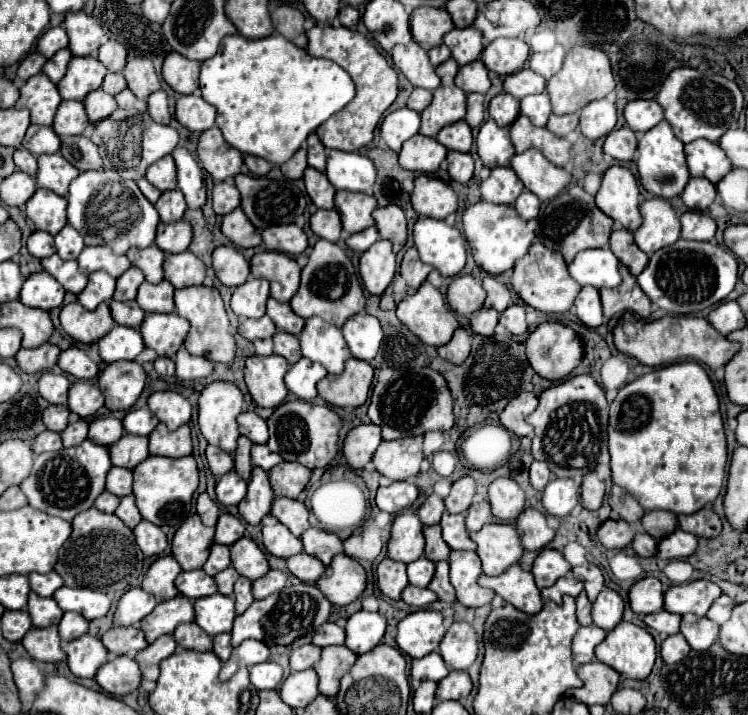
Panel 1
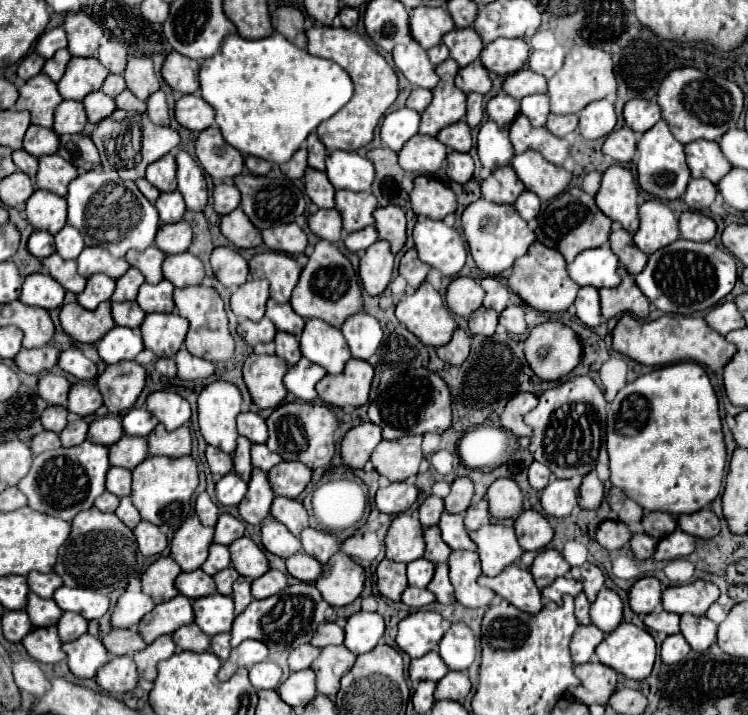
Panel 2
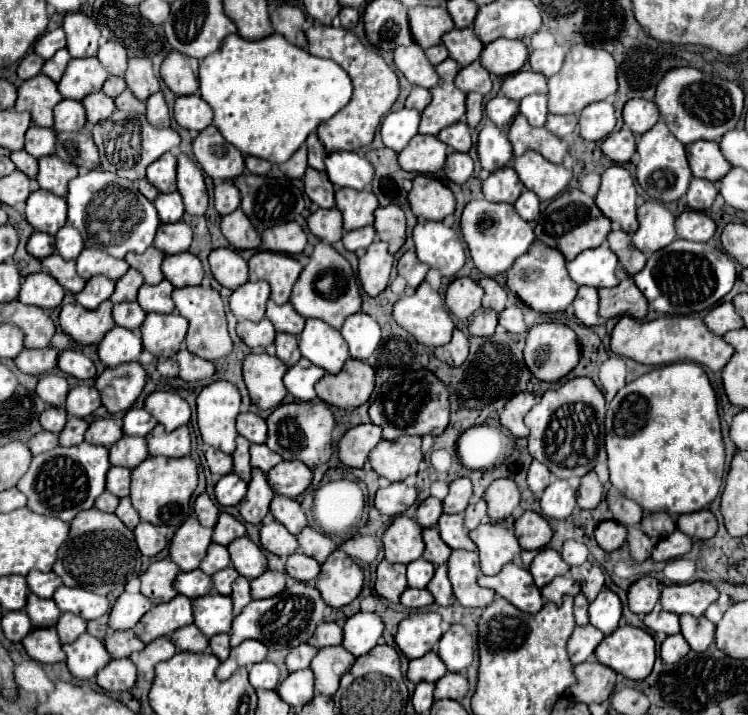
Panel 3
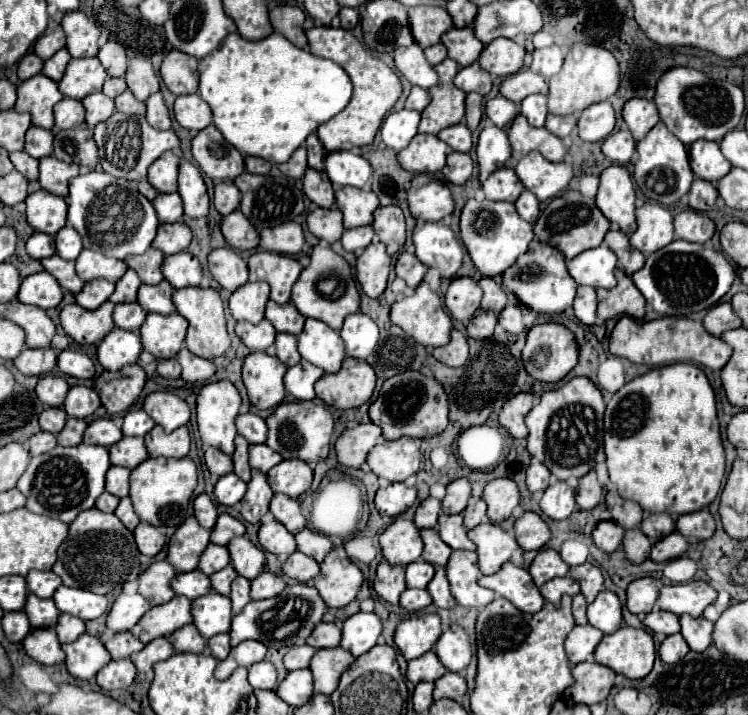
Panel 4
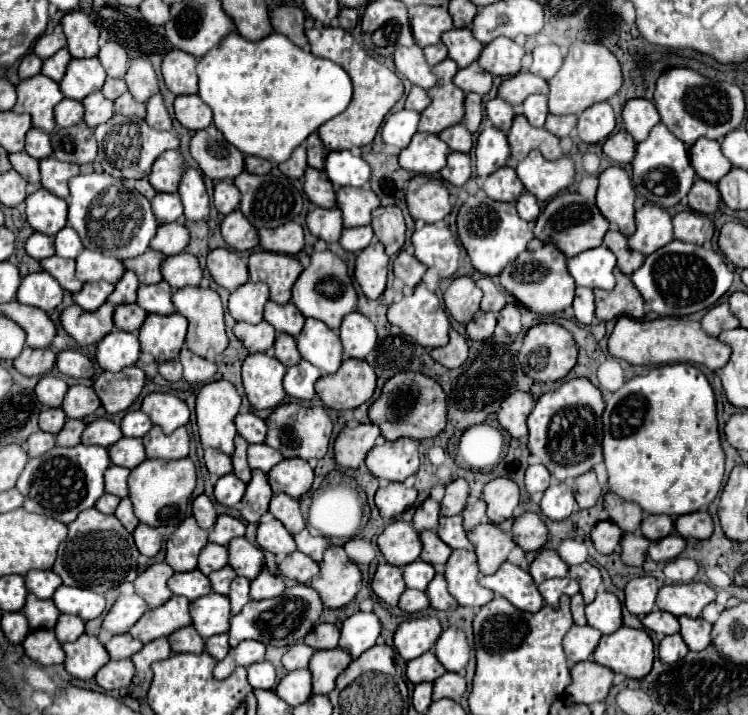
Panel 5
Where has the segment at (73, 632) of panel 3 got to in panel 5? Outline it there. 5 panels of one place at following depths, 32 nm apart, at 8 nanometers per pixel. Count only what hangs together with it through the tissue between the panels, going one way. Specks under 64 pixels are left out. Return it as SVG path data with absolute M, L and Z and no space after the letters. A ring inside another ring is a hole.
M60 614L60 620L56 624L56 638L58 642L74 642L78 636L84 634L84 622L78 616Z

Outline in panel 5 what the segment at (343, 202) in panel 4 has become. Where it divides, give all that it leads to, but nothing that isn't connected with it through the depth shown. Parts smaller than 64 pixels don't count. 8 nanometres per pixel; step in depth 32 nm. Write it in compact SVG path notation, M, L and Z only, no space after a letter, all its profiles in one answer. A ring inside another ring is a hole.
M344 186L336 192L336 206L344 214L344 228L366 226L372 222L372 210L380 206L380 198L372 190Z

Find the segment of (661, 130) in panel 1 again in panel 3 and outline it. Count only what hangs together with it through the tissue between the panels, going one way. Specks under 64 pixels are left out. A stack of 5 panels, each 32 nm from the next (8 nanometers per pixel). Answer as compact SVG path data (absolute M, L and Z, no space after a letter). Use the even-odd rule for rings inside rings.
M660 120L652 130L648 130L638 140L638 164L636 164L636 180L642 190L660 202L674 202L686 194L688 184L692 180L692 172L688 168L684 144L678 142L664 120Z

